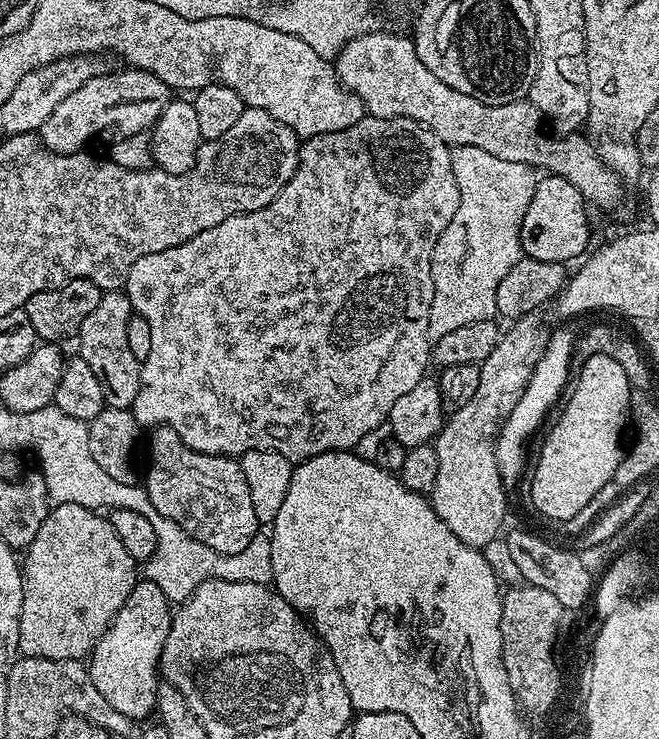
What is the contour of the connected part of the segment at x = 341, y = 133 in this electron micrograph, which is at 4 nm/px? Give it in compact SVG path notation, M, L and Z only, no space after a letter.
M365 114L361 120L354 122L354 126L346 126L346 130L334 130L330 134L318 134L307 137L300 146L300 164L296 168L294 178L284 184L284 188L273 198L262 210L243 212L240 216L226 218L226 222L218 222L218 226L210 226L210 230L202 230L202 234L194 234L182 246L170 246L166 250L158 250L154 254L146 254L146 258L138 258L134 266L130 266L128 281L124 283L123 291L127 292L132 303L133 313L146 322L150 322L150 354L140 365L140 385L138 386L138 398L134 398L130 411L134 414L137 424L141 426L167 426L172 428L194 450L202 454L214 454L215 456L231 456L239 458L246 455L250 450L270 450L286 457L287 460L299 462L309 460L323 452L343 452L355 449L358 438L362 434L370 434L374 426L385 423L394 407L394 402L407 394L412 387L418 386L420 380L425 379L427 368L430 368L430 337L428 327L430 326L430 306L434 302L434 278L432 277L432 255L438 238L450 226L454 218L454 210L458 210L458 182L454 178L454 166L452 165L452 148L434 130L422 126L405 116L394 118L378 118Z

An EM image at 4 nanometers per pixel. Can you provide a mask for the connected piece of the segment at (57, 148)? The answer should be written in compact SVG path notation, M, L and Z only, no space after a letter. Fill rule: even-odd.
M131 66L125 72L113 70L101 76L92 76L74 94L69 94L60 105L50 113L50 118L39 130L40 141L54 154L74 154L89 147L92 136L107 128L117 128L117 133L129 136L148 132L152 125L174 99L173 89L168 88L162 78L141 68Z

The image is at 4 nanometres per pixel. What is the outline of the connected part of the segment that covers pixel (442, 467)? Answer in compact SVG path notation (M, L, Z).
M531 312L522 318L511 321L503 329L498 346L494 346L490 358L478 365L480 377L478 378L478 394L466 402L466 406L455 409L445 419L444 428L435 438L436 453L438 454L438 482L434 482L434 490L430 494L432 508L458 534L462 542L472 548L484 549L494 539L501 535L500 527L504 524L504 515L508 512L509 493L502 486L502 478L498 474L498 458L496 457L496 440L500 437L500 425L504 419L518 406L518 398L526 390L530 378L536 369L536 363L548 345L549 325L540 321L537 313Z

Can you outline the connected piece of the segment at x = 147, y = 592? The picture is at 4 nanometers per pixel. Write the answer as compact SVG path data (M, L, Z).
M141 579L130 590L126 602L122 602L118 614L92 649L87 661L90 678L94 686L98 686L102 698L106 698L118 714L126 714L126 718L133 722L140 722L148 715L151 717L156 711L160 655L166 634L170 634L173 615L174 608L166 594L162 594L154 582Z

